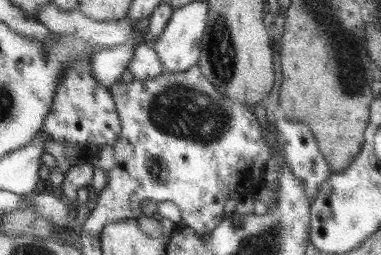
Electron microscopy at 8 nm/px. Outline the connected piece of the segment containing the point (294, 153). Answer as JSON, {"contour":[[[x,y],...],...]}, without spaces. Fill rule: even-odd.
{"contour":[[[285,118],[276,122],[276,128],[285,161],[291,173],[301,179],[309,202],[313,202],[323,182],[333,174],[307,124]]]}

